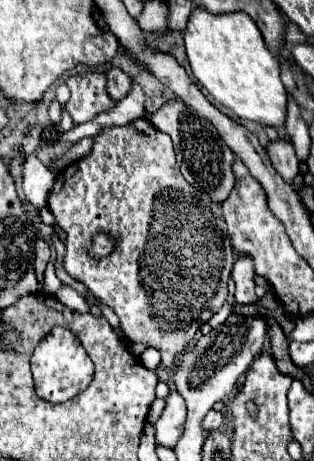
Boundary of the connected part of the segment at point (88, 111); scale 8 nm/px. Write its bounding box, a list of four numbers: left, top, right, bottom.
[67,72,115,124]

